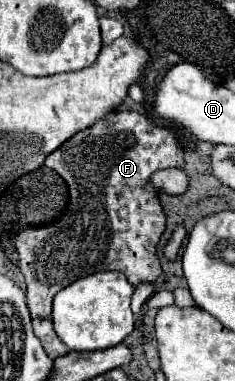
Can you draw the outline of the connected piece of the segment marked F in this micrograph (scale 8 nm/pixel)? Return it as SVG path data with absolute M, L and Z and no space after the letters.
M136 111L108 113L46 157L44 165L68 183L68 211L48 227L24 229L16 237L16 251L26 279L26 303L32 313L34 333L50 359L68 353L52 329L50 315L52 299L60 289L80 277L110 269L124 273L134 287L158 279L162 267L156 247L164 233L166 217L148 179L154 171L182 167L182 163L182 149L174 133Z

